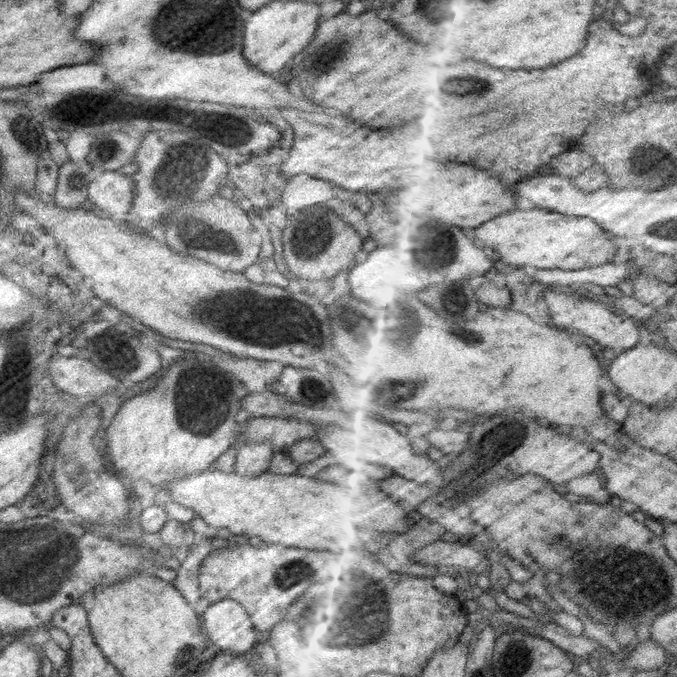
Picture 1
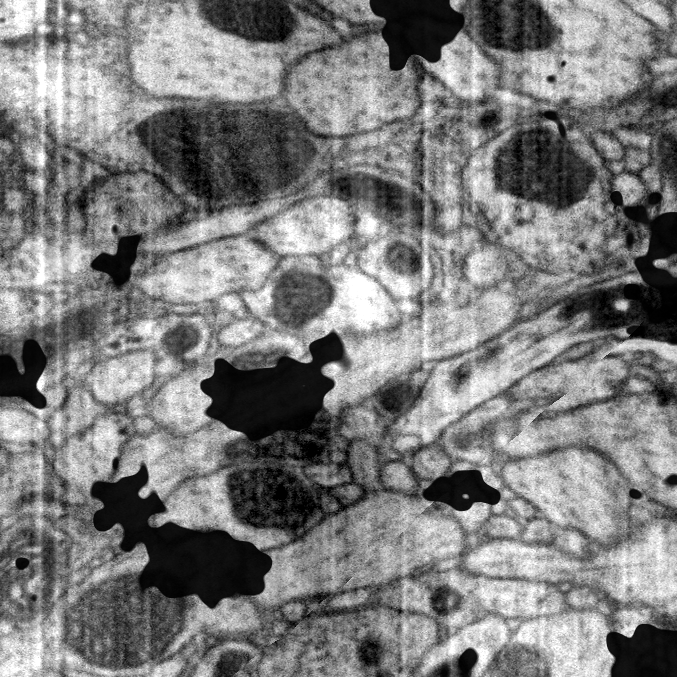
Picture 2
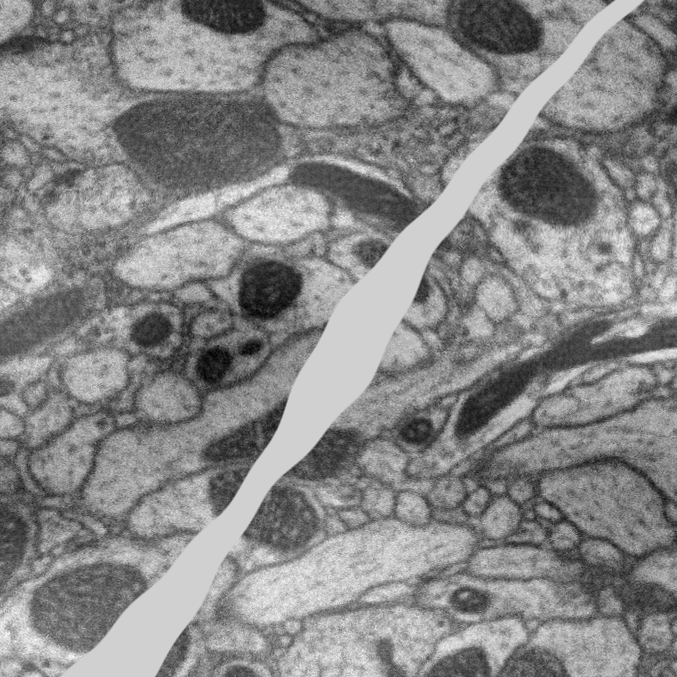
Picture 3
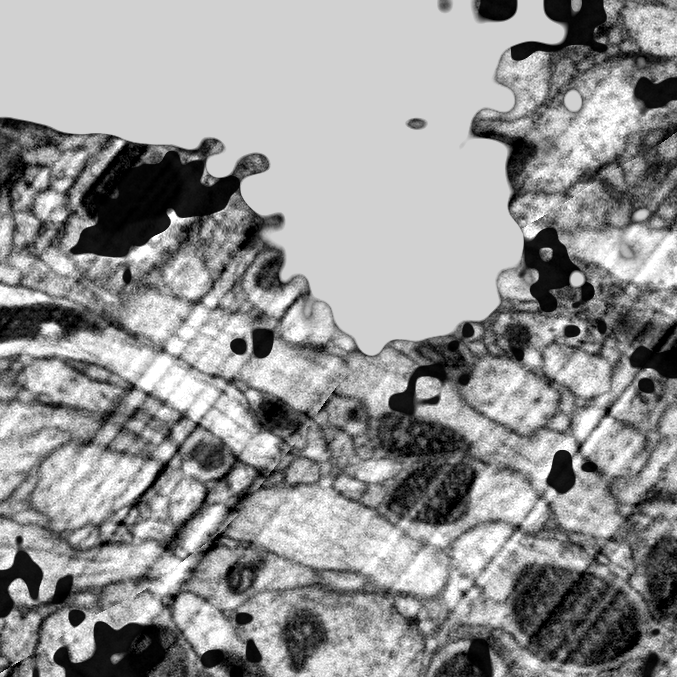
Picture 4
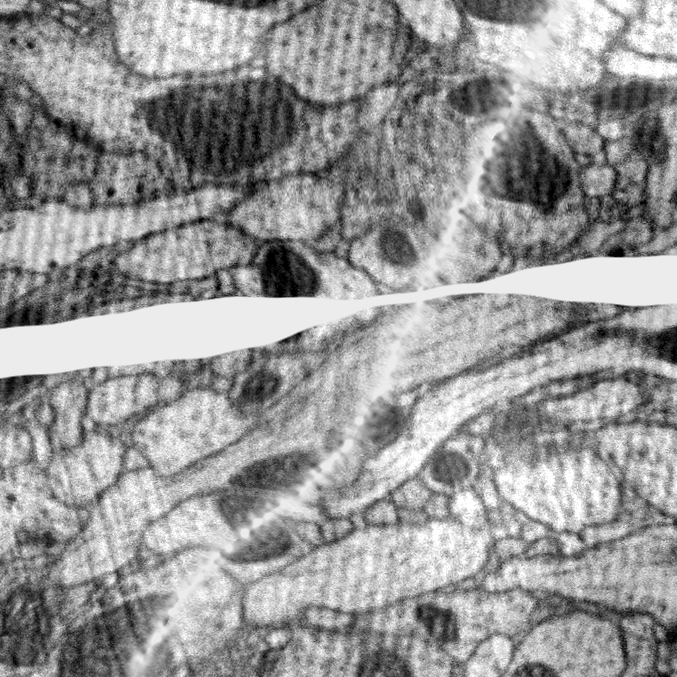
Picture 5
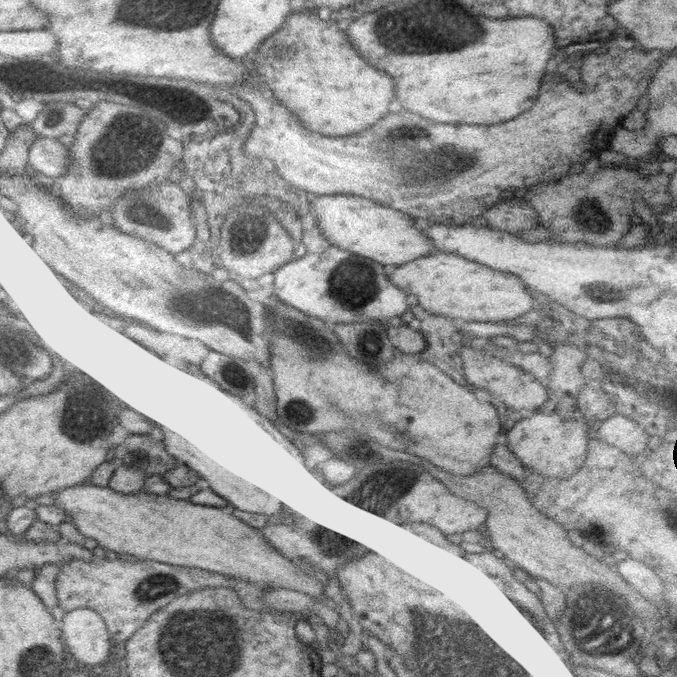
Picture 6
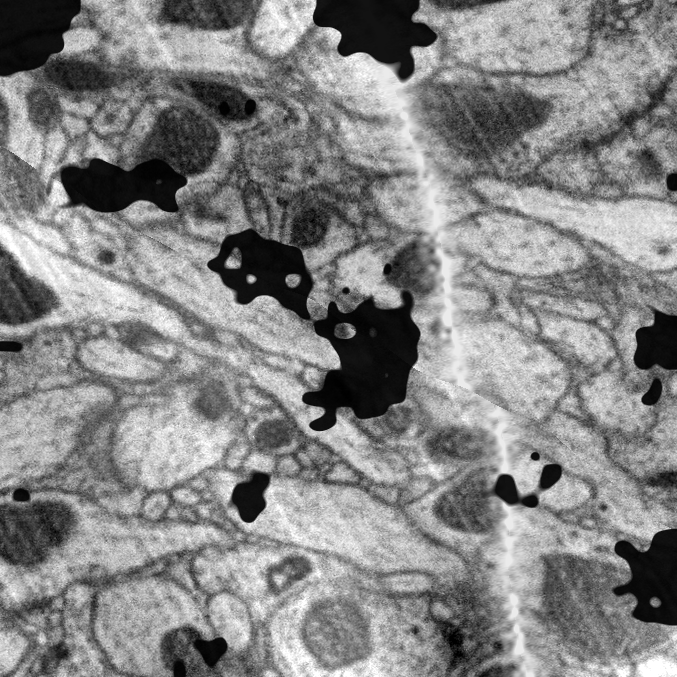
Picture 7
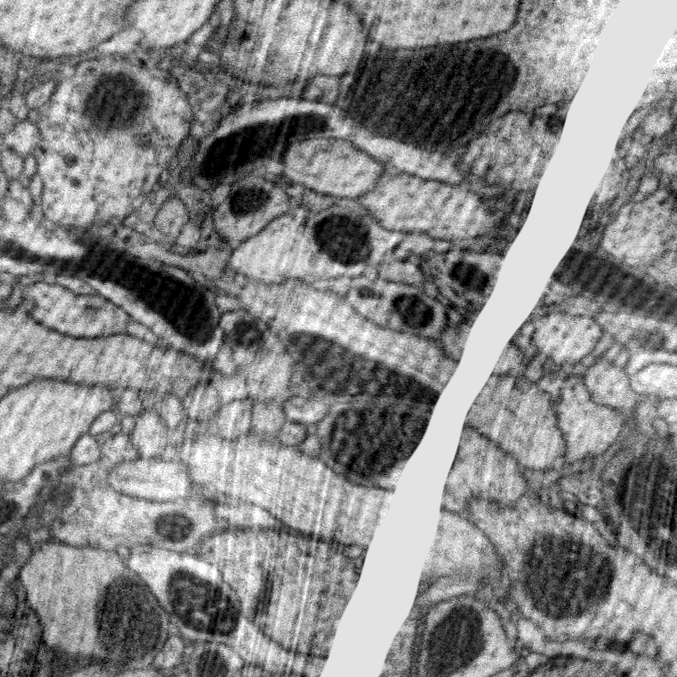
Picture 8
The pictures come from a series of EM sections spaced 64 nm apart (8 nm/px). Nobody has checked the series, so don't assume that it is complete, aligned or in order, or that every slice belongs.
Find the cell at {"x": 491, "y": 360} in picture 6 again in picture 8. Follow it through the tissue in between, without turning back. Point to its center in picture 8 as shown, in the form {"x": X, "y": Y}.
{"x": 564, "y": 339}

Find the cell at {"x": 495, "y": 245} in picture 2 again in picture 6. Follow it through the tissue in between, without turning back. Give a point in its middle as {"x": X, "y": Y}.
{"x": 160, "y": 215}

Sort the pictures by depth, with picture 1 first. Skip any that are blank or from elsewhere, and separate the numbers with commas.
1, 6, 7, 5, 4, 2, 3, 8

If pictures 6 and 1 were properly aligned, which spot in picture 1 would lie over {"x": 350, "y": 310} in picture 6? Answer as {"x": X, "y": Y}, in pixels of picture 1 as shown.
{"x": 429, "y": 278}

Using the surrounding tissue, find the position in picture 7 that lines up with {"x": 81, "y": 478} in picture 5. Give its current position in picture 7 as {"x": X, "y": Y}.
{"x": 617, "y": 421}

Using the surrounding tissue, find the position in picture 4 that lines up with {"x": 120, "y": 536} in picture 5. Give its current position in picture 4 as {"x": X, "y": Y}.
{"x": 577, "y": 501}

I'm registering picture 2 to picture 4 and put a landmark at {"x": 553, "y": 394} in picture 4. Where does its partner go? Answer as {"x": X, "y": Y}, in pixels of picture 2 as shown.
{"x": 146, "y": 398}

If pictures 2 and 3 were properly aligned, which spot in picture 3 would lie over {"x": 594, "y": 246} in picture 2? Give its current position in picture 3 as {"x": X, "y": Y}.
{"x": 608, "y": 273}

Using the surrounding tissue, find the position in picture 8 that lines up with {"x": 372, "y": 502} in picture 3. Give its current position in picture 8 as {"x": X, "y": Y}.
{"x": 275, "y": 411}

